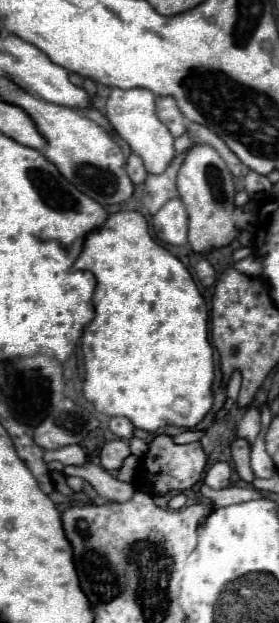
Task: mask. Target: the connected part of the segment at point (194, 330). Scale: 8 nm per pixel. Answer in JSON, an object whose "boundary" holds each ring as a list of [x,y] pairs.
{"boundary":[[[119,211],[115,215],[111,215],[107,219],[107,223],[89,233],[87,241],[85,241],[85,249],[79,255],[75,269],[85,269],[91,271],[97,277],[97,287],[93,293],[93,305],[95,305],[95,319],[87,325],[83,337],[81,337],[81,349],[85,355],[85,383],[83,383],[83,395],[89,403],[93,403],[93,407],[109,417],[127,417],[137,429],[143,431],[157,431],[165,425],[177,425],[177,427],[185,427],[185,429],[195,429],[203,417],[211,411],[213,407],[213,381],[215,381],[215,363],[213,363],[213,347],[209,343],[209,313],[207,313],[207,305],[205,299],[201,297],[191,273],[187,271],[187,267],[173,257],[165,247],[157,245],[153,241],[153,237],[149,235],[149,225],[145,221],[145,217],[137,211]]]}

